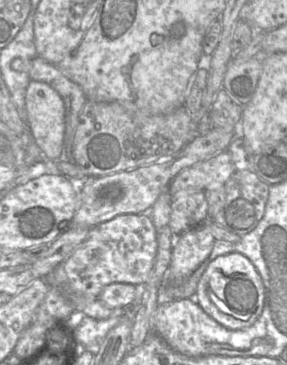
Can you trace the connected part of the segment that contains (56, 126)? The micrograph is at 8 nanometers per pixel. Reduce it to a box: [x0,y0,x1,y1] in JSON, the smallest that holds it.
[25,80,65,161]

